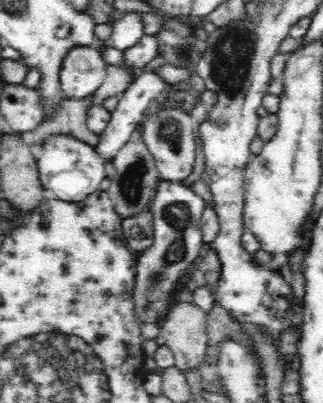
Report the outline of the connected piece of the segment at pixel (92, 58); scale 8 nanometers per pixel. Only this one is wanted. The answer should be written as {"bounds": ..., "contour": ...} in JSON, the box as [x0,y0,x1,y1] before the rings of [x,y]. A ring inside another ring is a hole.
{"bounds":[59,46,107,98],"contour":[[[73,46],[59,66],[60,91],[73,98],[93,95],[105,80],[107,66],[101,51],[90,46]]]}

